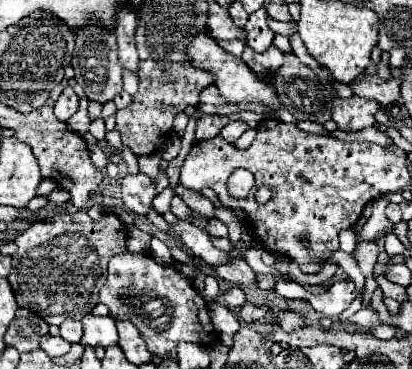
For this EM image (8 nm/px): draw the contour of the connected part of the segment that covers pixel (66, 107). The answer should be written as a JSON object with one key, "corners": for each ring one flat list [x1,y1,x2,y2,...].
{"corners":[[66,86,64,92,60,94,60,98,54,104,54,114,56,114,58,120,66,122,76,110,78,110,78,96,72,90,72,86]]}

